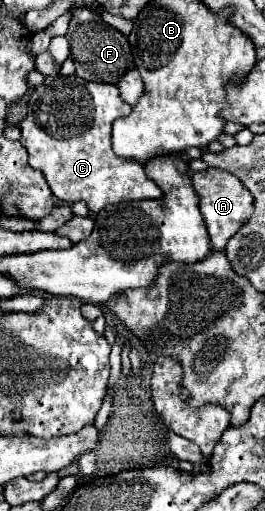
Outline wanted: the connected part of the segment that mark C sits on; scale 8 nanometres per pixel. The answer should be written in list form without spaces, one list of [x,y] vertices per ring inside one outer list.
[[[54,75],[46,77],[28,97],[28,111],[20,123],[22,145],[28,149],[30,167],[42,171],[50,191],[58,201],[76,203],[86,201],[88,209],[98,213],[108,203],[120,201],[138,201],[138,199],[158,199],[162,197],[160,187],[146,177],[142,163],[122,163],[110,147],[110,127],[118,117],[126,117],[132,107],[122,101],[116,85],[110,83],[88,83],[76,75]]]

